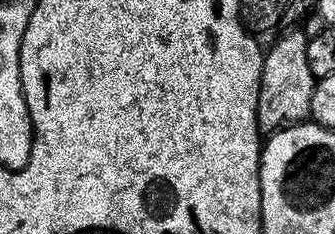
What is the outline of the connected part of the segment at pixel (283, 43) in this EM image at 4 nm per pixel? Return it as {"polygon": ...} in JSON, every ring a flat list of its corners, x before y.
{"polygon":[[294,28,291,32,284,33,271,48,265,49,258,95,259,133,278,132,281,128,287,128,289,124,301,124,309,117,316,77,308,67,307,39,307,33]]}

